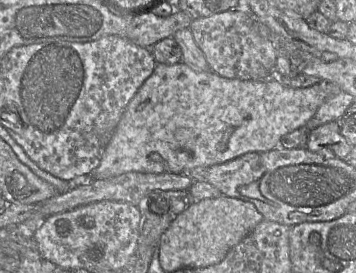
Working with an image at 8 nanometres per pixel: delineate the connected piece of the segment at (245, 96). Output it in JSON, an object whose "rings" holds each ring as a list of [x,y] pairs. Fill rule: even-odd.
{"rings":[[[180,62],[180,63],[174,64],[174,65],[166,65],[166,64],[156,63],[155,69],[154,69],[154,72],[152,73],[152,75],[142,84],[142,86],[139,88],[139,90],[137,91],[137,93],[135,94],[133,99],[127,105],[125,111],[123,112],[123,114],[121,116],[121,119],[117,125],[117,127],[115,128],[115,131],[112,134],[112,137],[111,137],[109,143],[107,144],[107,146],[103,152],[99,166],[90,175],[92,175],[93,180],[103,180],[103,179],[116,177],[116,176],[119,176],[119,175],[122,175],[122,174],[125,174],[128,172],[142,172],[142,173],[155,173],[155,174],[167,172],[167,173],[173,173],[173,174],[183,174],[184,171],[188,171],[188,170],[196,168],[196,167],[207,167],[207,166],[216,165],[216,164],[222,164],[224,162],[233,160],[233,159],[235,159],[239,156],[242,156],[246,153],[249,153],[249,152],[267,152],[267,151],[270,151],[270,150],[275,149],[276,147],[279,146],[279,142],[280,142],[280,139],[282,136],[284,136],[284,135],[286,135],[286,134],[288,134],[294,130],[297,130],[299,128],[306,128],[307,123],[314,116],[314,114],[316,113],[319,106],[325,100],[324,82],[329,82],[329,81],[321,81],[320,83],[312,85],[312,86],[307,87],[307,88],[290,88],[290,87],[287,87],[287,86],[284,86],[283,84],[281,84],[277,79],[274,78],[274,76],[269,77],[269,78],[264,79],[264,80],[228,79],[228,78],[224,78],[224,77],[218,75],[217,73],[215,73],[213,71],[194,70],[190,66],[185,64],[184,62]]]}

